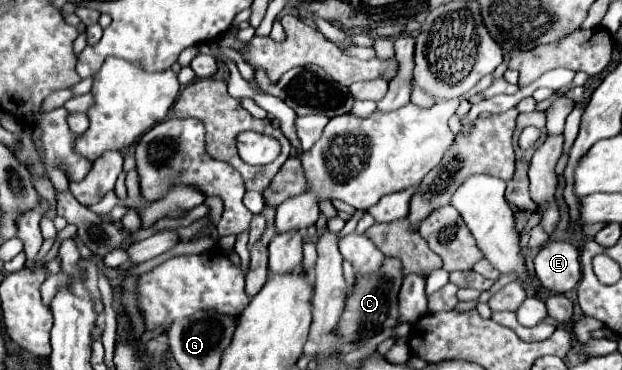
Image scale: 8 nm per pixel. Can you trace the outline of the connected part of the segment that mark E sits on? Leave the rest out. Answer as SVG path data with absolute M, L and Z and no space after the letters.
M549 241L535 257L535 275L553 293L571 291L581 279L577 247L565 241Z

